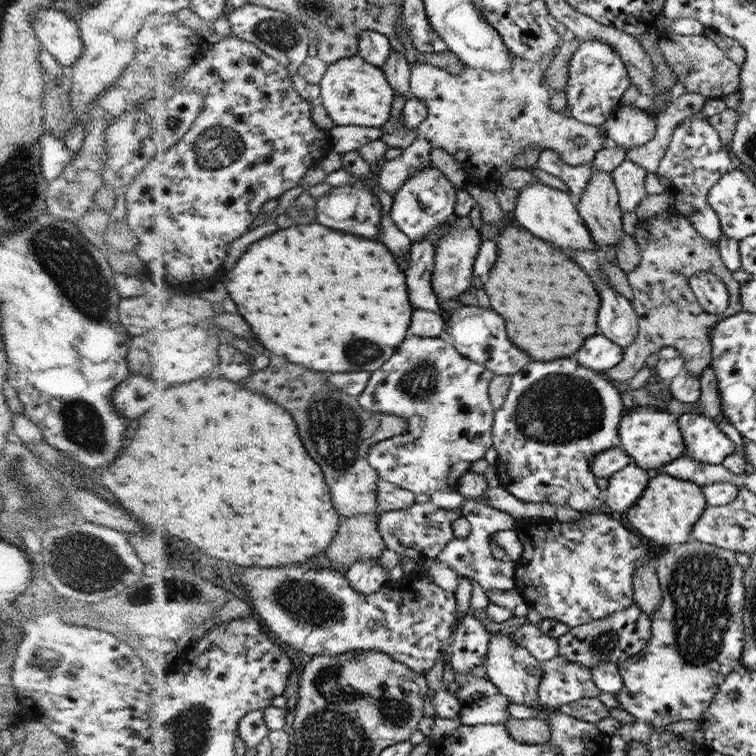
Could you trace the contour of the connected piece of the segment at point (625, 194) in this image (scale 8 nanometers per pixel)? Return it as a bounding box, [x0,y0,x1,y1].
[612,161,647,212]

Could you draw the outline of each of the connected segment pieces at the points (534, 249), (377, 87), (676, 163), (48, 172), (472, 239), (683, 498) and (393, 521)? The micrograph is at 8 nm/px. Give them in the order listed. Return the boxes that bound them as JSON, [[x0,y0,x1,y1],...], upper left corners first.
[[484,225,600,362],[320,54,397,128],[656,115,736,243],[41,133,75,183],[430,216,481,302],[622,473,707,547],[379,500,462,561]]

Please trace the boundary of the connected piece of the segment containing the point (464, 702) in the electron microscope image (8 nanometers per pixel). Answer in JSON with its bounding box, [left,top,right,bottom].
[442,658,511,726]

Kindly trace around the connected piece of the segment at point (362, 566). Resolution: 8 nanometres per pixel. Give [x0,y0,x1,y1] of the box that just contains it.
[346,560,390,594]

